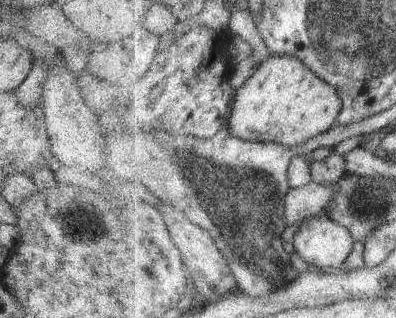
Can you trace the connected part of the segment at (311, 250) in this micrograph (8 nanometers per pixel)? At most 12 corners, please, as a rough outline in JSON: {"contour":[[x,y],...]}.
{"contour":[[320,214],[302,221],[294,251],[313,269],[340,271],[349,227]]}

